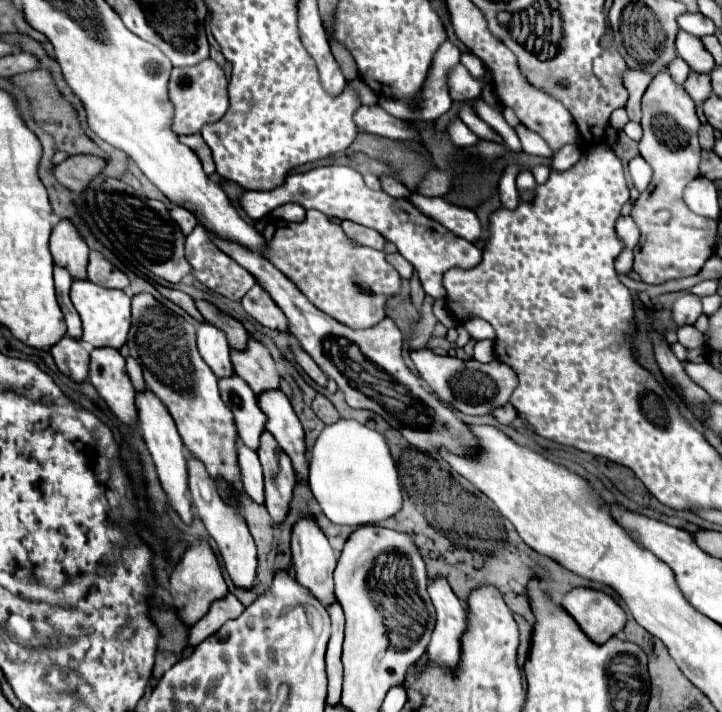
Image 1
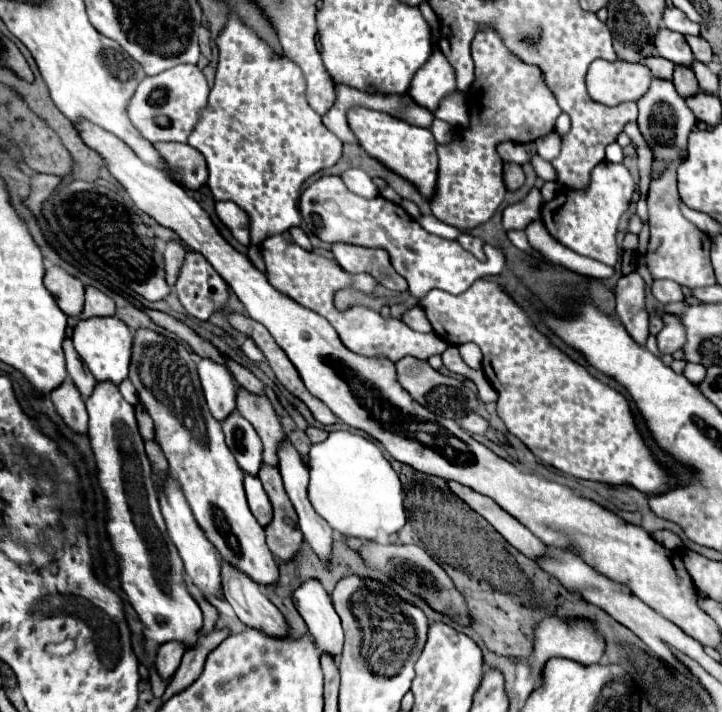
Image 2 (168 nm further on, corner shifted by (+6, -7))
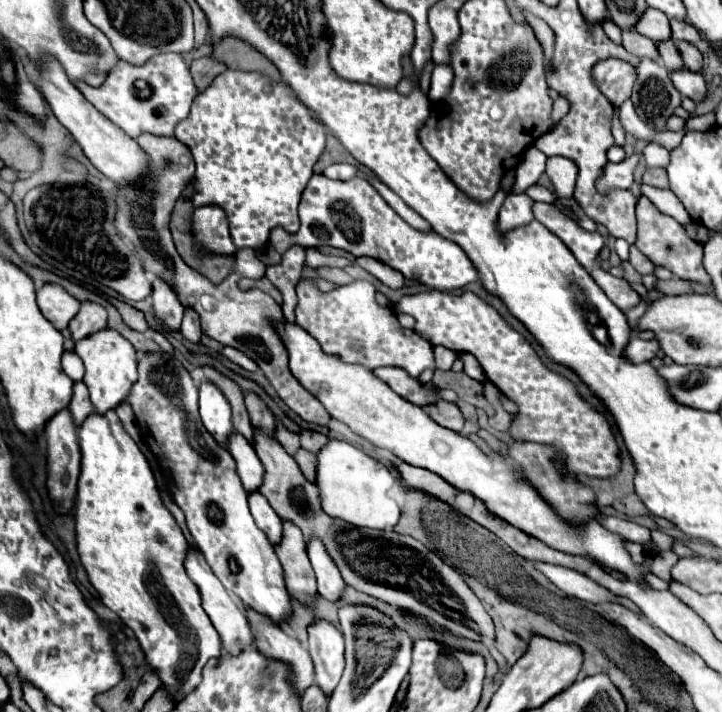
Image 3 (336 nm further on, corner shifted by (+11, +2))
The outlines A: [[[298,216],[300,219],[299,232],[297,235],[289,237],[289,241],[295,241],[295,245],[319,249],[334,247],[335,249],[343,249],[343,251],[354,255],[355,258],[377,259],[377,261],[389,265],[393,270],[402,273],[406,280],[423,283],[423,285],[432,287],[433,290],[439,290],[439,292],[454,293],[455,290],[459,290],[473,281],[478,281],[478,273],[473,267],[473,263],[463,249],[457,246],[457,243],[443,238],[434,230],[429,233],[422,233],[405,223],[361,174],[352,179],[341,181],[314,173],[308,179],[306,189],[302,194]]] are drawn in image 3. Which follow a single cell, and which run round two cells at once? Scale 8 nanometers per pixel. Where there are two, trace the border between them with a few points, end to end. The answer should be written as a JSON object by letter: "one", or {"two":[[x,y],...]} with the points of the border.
{"A":"one"}

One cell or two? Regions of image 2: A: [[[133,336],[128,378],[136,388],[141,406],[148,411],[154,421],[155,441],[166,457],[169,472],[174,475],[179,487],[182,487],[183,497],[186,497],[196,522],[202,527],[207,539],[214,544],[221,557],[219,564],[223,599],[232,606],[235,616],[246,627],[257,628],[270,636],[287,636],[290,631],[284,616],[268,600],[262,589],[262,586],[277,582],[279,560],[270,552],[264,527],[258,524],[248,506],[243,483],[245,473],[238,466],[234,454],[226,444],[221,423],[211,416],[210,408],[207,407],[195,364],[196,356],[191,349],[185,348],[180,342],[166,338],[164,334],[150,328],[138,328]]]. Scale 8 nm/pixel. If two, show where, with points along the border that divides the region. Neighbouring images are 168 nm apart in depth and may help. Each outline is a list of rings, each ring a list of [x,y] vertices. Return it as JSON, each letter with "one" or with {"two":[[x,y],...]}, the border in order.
{"A":{"two":[[221,559],[225,559],[243,573],[249,575],[261,586]]}}

